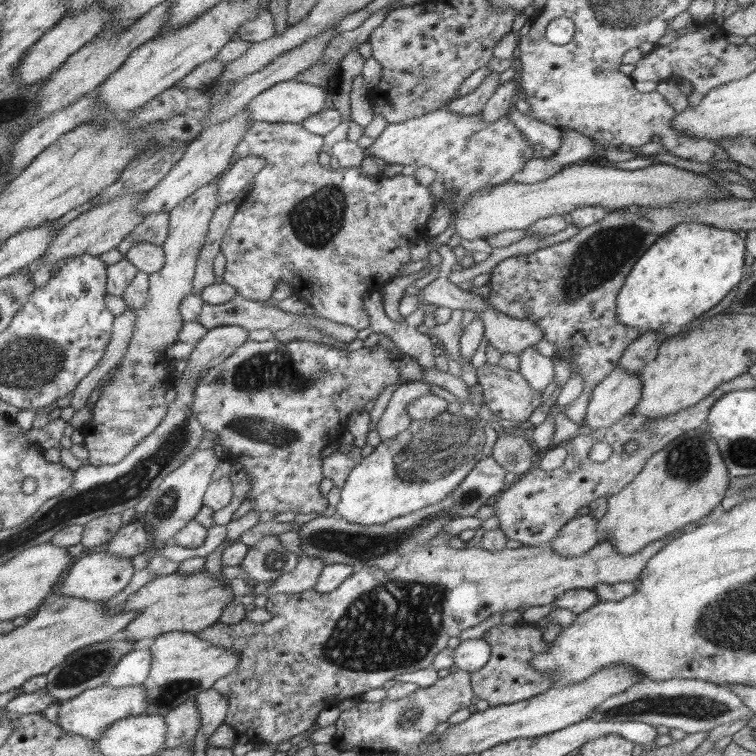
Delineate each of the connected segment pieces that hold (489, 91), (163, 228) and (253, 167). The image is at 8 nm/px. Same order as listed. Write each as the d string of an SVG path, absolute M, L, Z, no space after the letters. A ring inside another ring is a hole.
M492 71L481 82L478 90L474 90L474 92L467 96L452 100L446 106L446 110L452 111L452 114L456 114L456 116L478 116L487 104L487 101L492 97L492 94L497 90L499 86L498 79L499 74Z
M157 212L147 214L144 220L136 226L117 247L122 256L125 256L130 248L137 242L148 242L162 247L168 238L170 214L168 212Z
M246 156L232 163L232 166L219 177L219 204L233 201L248 186L255 176L266 166L262 156Z

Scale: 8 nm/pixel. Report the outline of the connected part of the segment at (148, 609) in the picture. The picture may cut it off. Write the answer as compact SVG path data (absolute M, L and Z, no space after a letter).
M208 571L190 574L190 576L178 576L176 573L158 576L130 595L129 600L126 600L126 603L122 604L120 610L114 614L122 614L122 612L136 614L136 618L124 629L128 642L139 642L145 638L155 639L160 634L173 631L196 635L207 626L218 622L228 604L236 600L229 581L226 581L224 586L212 580Z

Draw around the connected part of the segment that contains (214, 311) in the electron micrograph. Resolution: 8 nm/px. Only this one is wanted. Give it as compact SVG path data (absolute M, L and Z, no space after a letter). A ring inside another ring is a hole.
M237 294L230 302L224 304L203 303L195 321L208 329L236 325L248 329L249 332L260 328L268 328L275 332L301 320L300 316L292 316L272 303L248 300Z

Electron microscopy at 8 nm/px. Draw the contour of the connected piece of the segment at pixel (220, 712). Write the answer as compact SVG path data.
M209 688L194 696L194 704L198 708L198 718L201 721L202 732L207 739L216 732L216 728L225 722L229 708L228 700L216 689Z

